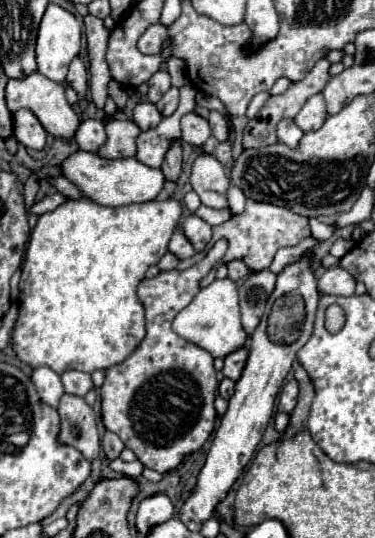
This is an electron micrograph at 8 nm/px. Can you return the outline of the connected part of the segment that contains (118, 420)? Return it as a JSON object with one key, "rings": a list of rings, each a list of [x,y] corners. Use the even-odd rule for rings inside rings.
{"rings":[[[219,239],[209,253],[191,269],[187,271],[161,271],[153,279],[143,279],[137,287],[137,297],[145,307],[145,321],[147,321],[147,333],[145,339],[139,343],[139,347],[121,363],[109,367],[105,371],[105,383],[101,387],[101,415],[103,415],[103,425],[117,433],[127,449],[131,449],[137,459],[159,473],[169,473],[173,471],[189,453],[195,453],[211,435],[215,427],[215,395],[217,395],[217,373],[213,367],[213,357],[197,347],[191,341],[181,339],[173,329],[171,321],[175,315],[191,303],[191,299],[199,293],[199,281],[223,259],[227,251],[225,239]]]}

